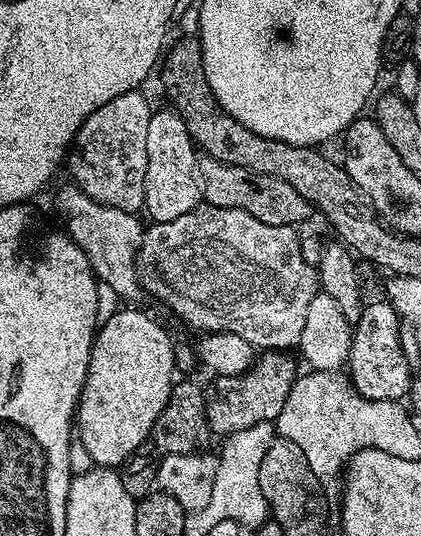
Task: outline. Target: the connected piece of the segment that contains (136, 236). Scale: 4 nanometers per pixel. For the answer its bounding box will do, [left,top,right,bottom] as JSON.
[56,184,145,298]

